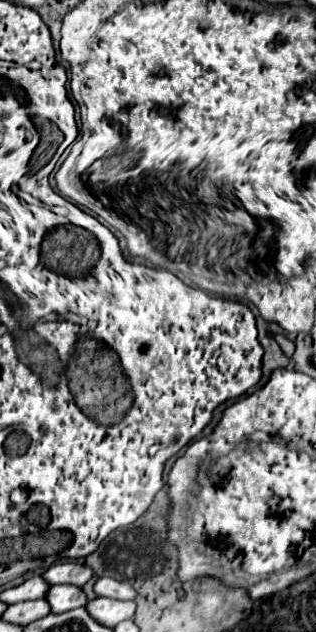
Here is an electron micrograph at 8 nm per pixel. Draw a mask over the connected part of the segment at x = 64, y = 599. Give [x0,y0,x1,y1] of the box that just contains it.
[45,584,87,614]

